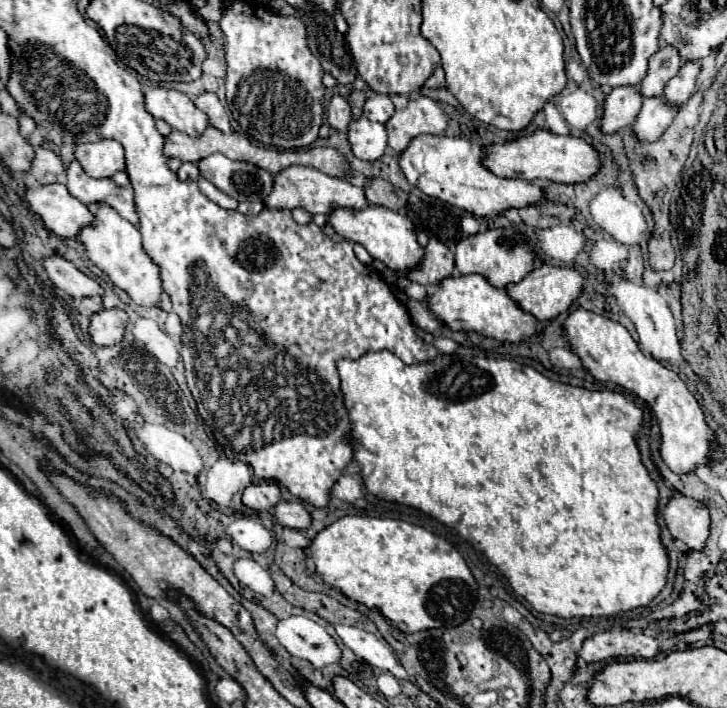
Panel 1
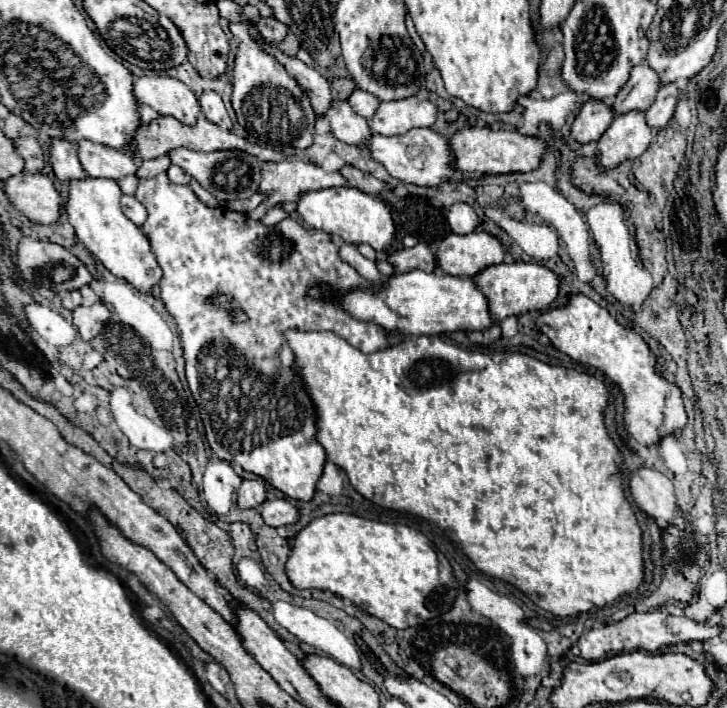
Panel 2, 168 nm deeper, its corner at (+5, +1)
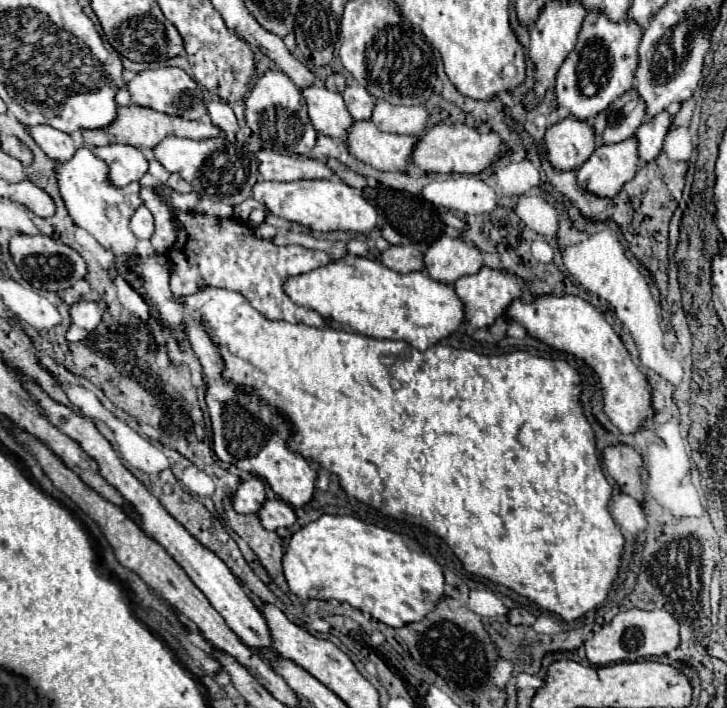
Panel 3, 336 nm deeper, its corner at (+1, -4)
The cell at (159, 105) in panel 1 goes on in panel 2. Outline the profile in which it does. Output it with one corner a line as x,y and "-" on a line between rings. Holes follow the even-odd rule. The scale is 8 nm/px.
142,76
134,82
134,96
138,102
152,106
162,116
172,116
182,124
196,124
200,104
194,92
170,76

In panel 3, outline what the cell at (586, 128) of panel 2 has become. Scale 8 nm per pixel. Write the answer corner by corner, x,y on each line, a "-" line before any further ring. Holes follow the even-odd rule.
566,117
546,131
544,149
546,159
556,171
578,169
596,149
594,127

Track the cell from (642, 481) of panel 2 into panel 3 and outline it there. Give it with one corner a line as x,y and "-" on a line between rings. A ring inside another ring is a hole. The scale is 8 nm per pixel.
610,445
604,451
604,463
610,473
610,477
620,485
620,489
634,499
642,501
644,499
644,489
642,489
642,457
640,453
630,447
630,445

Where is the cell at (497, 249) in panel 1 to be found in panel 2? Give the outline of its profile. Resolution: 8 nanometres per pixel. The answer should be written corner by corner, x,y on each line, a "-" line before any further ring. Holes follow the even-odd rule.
488,232
472,234
450,234
440,242
436,252
438,266
452,276
478,276
484,268
502,264
506,258
506,248
500,238

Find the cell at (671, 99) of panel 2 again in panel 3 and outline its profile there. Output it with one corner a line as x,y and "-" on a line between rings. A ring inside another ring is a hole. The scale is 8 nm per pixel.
662,113
656,115
654,119
644,121
638,129
636,129
636,141
638,141
638,157
642,163
648,163
652,159
658,157
658,153
662,151
662,143
664,137
670,129
670,115

